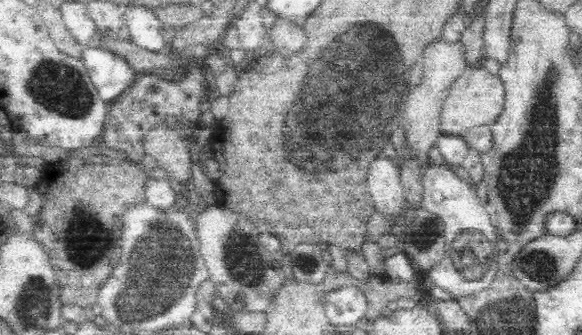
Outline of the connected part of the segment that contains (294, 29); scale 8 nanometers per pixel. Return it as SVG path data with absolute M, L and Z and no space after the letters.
M275 21L268 36L274 45L273 52L282 57L291 57L307 43L307 30L303 29L303 25L289 21Z

